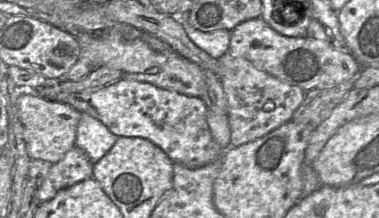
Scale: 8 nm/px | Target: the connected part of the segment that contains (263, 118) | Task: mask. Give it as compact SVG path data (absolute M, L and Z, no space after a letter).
M228 52L218 58L218 78L227 99L227 115L230 125L230 147L255 140L287 121L302 103L305 91L258 70L250 61L234 57Z

